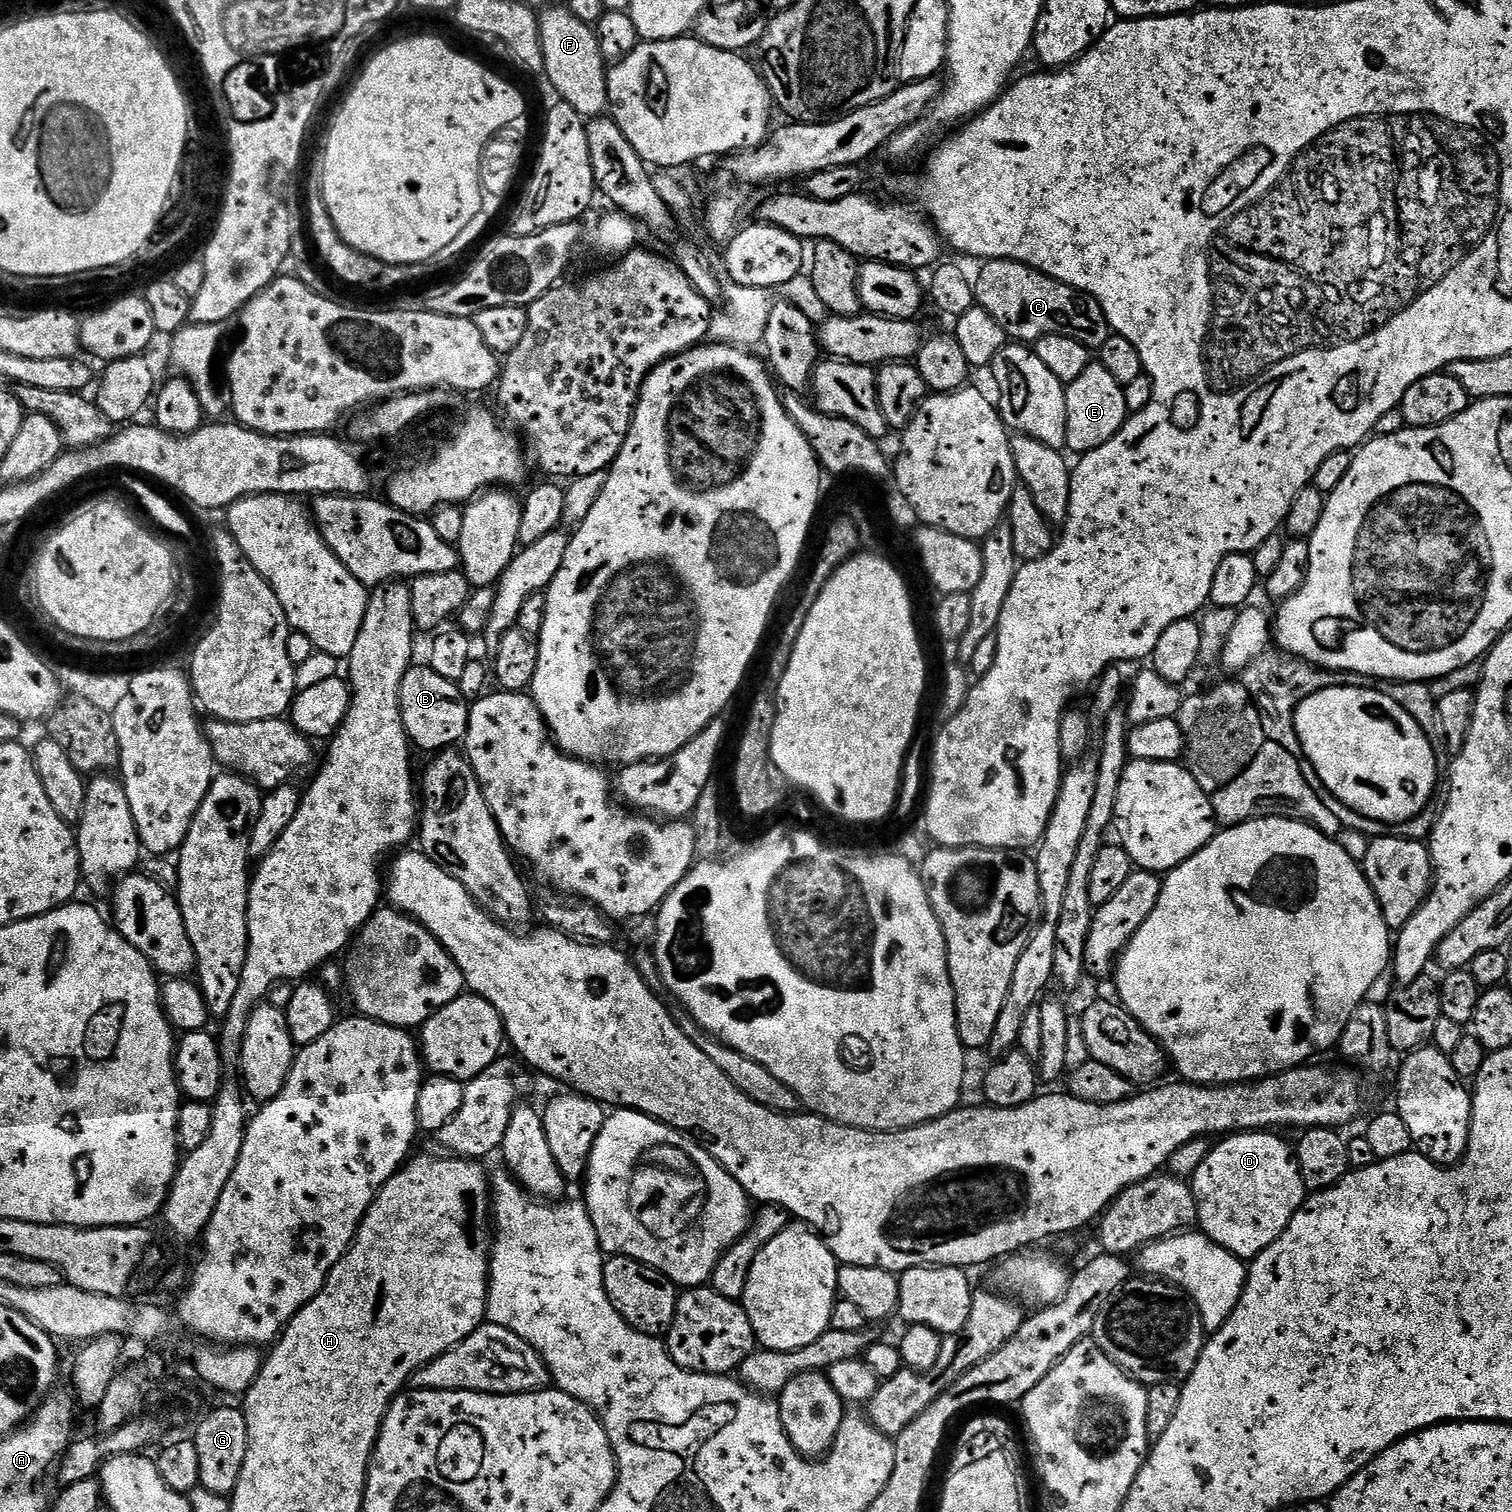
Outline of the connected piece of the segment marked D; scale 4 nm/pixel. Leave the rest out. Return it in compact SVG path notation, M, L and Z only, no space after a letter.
M1253 1130L1229 1135L1221 1139L1224 1141L1217 1148L1215 1145L1209 1151L1208 1157L1190 1177L1192 1193L1196 1199L1199 1231L1245 1262L1255 1260L1259 1252L1270 1247L1284 1233L1292 1215L1306 1199L1306 1189L1293 1145L1276 1135L1280 1134L1272 1130Z

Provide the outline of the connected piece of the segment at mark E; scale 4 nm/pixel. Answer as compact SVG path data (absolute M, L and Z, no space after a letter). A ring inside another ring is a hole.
M1090 362L1074 382L1066 385L1064 390L1066 398L1066 448L1069 453L1083 454L1098 450L1106 442L1122 430L1122 426L1129 418L1126 406L1124 385L1114 382L1113 376L1106 371L1106 366L1098 362Z

